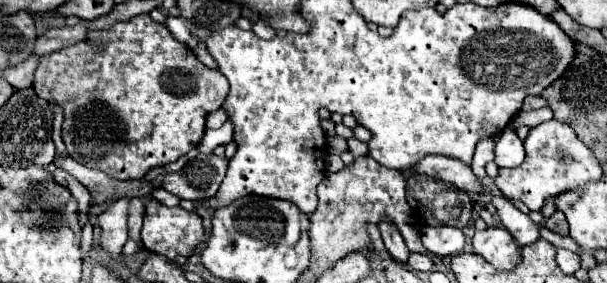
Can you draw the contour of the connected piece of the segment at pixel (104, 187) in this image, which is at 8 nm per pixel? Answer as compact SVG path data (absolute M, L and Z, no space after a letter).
M56 156L54 164L56 164L56 168L62 168L64 172L72 174L80 184L84 184L90 190L90 194L94 196L94 204L98 204L98 206L120 200L120 198L134 198L134 196L142 198L142 196L152 194L152 190L154 190L154 186L148 180L128 180L128 182L116 180L104 172L78 164L74 158Z

